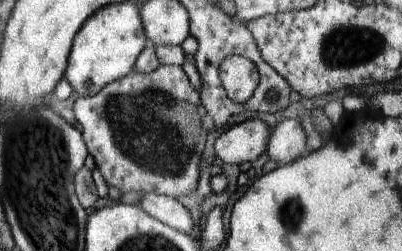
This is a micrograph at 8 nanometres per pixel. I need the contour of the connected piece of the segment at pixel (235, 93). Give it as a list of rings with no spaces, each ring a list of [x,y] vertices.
[[[228,56],[219,69],[228,97],[236,103],[247,102],[259,84],[259,72],[253,61],[242,56]]]

